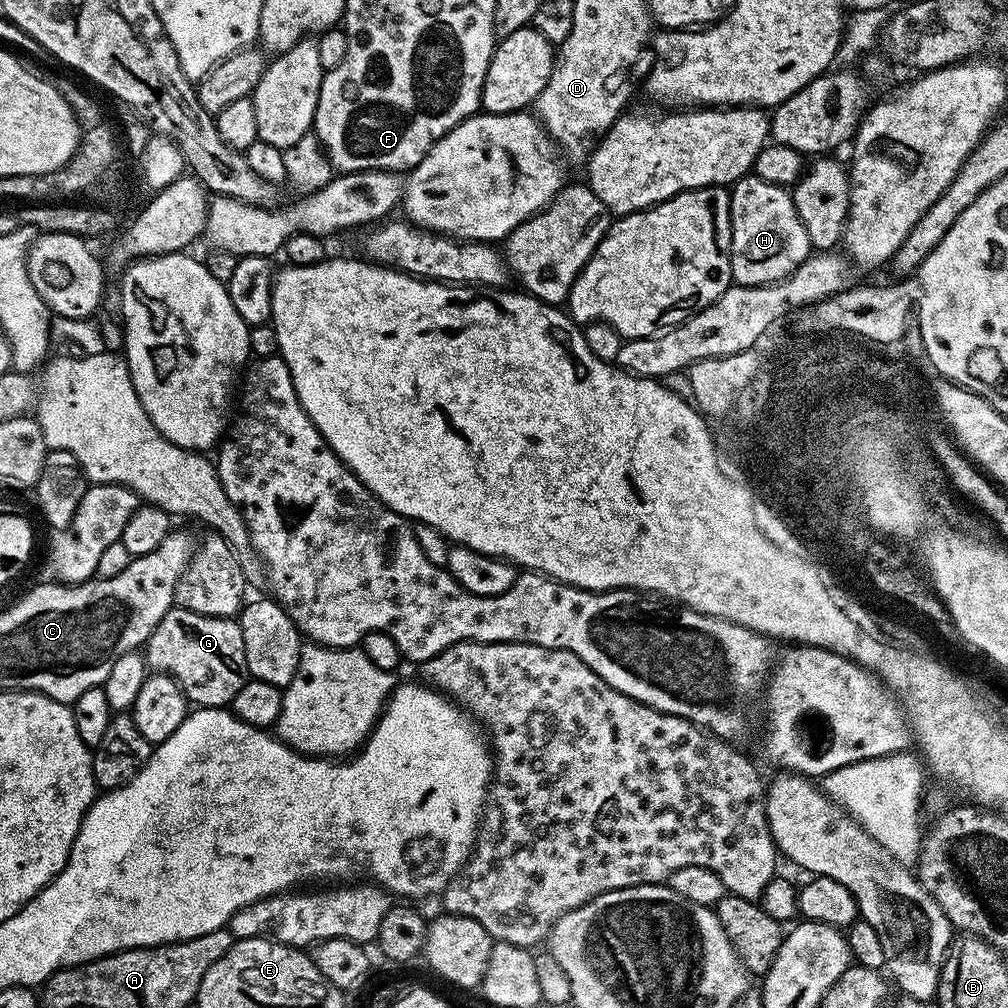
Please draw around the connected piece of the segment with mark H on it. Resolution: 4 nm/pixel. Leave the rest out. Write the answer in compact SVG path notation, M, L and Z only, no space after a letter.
M755 174L744 176L730 188L730 214L732 215L732 279L736 284L762 287L785 280L813 251L806 226L798 218L798 210L792 201L792 193L787 187L771 184Z

